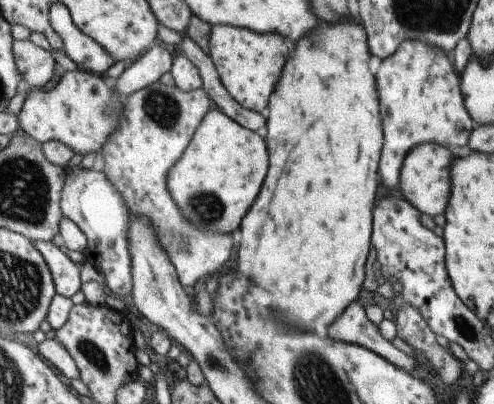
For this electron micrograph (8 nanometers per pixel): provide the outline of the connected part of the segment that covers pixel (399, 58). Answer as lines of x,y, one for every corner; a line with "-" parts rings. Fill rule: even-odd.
404,40
398,46
390,58
380,62
374,76
384,136
378,176
388,190
398,188
400,164
410,148
426,143
462,148
476,125
464,108
459,75
450,56
420,40

